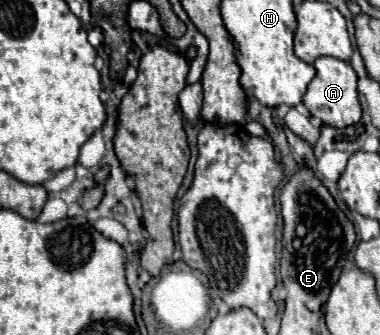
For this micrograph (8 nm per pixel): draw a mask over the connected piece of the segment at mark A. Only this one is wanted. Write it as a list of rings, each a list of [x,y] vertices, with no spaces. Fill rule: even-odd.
[[[318,57],[314,61],[316,75],[310,81],[306,95],[304,95],[304,105],[308,107],[312,117],[318,117],[324,125],[330,127],[348,127],[360,121],[362,117],[362,107],[358,101],[358,89],[356,89],[356,73],[350,63],[334,59],[334,57]]]

